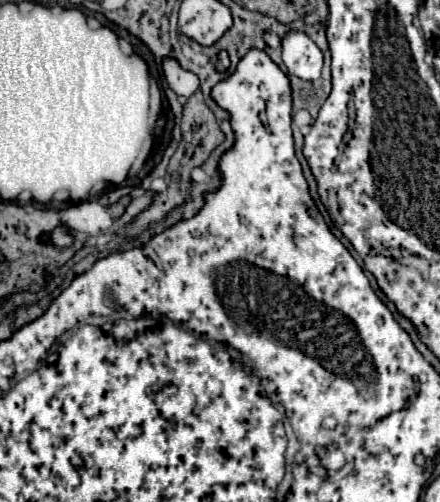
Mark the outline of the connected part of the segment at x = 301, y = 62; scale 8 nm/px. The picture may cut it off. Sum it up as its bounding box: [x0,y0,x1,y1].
[282,32,322,80]

